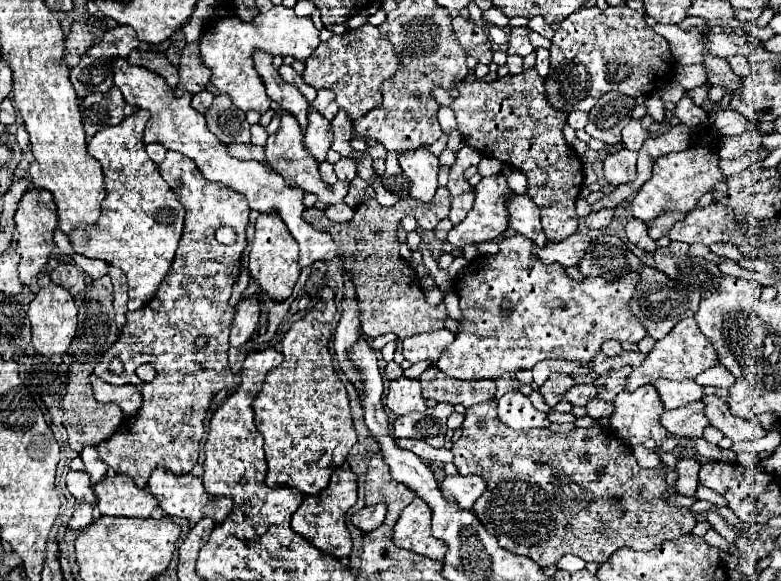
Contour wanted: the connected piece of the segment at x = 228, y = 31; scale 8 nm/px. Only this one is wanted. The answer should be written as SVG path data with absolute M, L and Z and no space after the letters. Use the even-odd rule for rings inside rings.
M274 6L266 14L258 14L254 22L242 22L234 14L220 20L218 24L210 24L202 34L202 60L212 70L210 82L224 94L232 98L232 104L244 112L256 110L258 114L264 114L270 110L272 102L266 94L266 88L258 73L254 70L252 54L256 48L266 50L270 54L282 54L292 56L299 61L306 58L316 50L320 44L320 32L314 26L312 18L298 18L292 8Z

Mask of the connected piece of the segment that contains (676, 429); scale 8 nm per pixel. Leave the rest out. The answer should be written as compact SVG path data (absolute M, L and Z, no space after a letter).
M692 402L676 410L666 410L660 418L662 426L680 438L702 438L706 426L710 426L708 418L704 416L704 402Z

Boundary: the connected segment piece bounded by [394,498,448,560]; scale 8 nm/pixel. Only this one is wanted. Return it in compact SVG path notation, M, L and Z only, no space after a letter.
M414 498L414 502L402 510L402 516L394 526L394 542L400 548L412 550L432 560L442 560L446 556L448 546L446 542L432 536L430 520L432 510L428 508L428 504L420 498Z

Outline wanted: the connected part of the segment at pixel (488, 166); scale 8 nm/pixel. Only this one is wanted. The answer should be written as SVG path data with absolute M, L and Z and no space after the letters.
M482 158L480 164L478 164L478 174L480 176L492 176L492 174L498 174L502 170L502 164L496 162L494 158Z

